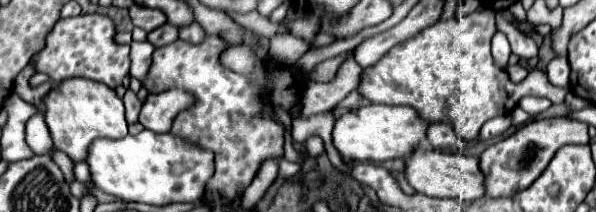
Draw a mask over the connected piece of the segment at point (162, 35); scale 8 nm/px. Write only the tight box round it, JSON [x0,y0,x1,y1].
[148,24,178,48]

